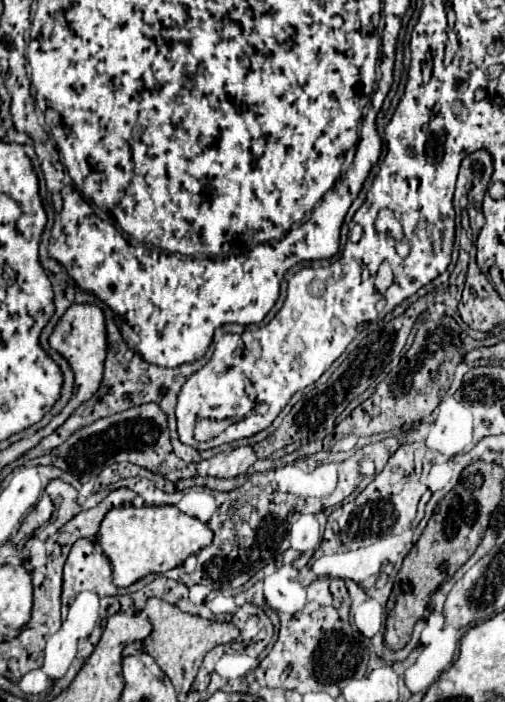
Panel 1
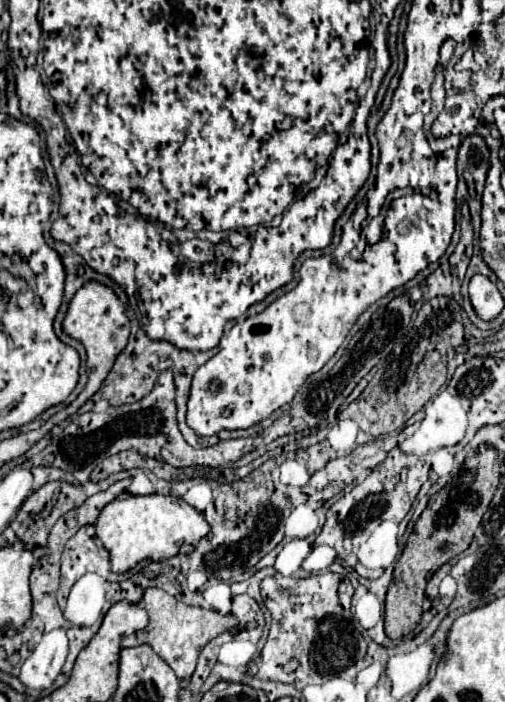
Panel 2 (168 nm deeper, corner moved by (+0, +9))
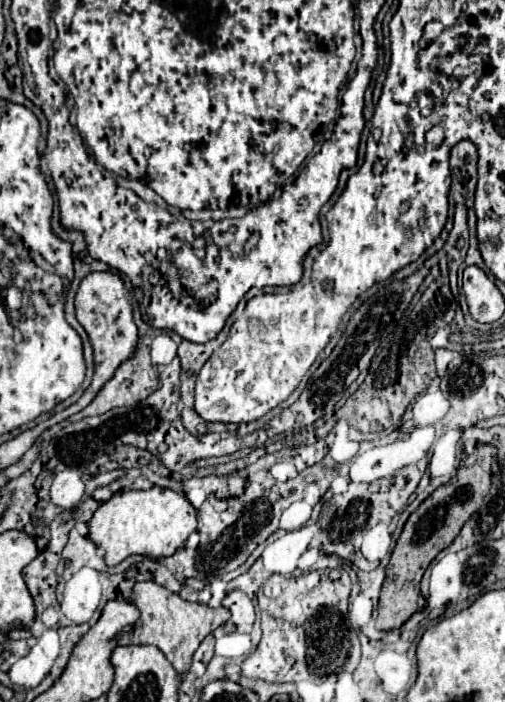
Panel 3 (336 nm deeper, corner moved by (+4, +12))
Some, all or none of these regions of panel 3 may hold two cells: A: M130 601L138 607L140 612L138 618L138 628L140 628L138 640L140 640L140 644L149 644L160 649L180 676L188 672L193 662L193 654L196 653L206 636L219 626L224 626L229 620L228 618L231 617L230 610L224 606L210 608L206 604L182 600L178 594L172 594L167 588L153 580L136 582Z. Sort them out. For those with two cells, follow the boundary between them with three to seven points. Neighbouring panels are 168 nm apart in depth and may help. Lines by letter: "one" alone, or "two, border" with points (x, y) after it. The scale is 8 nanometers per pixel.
A: one

